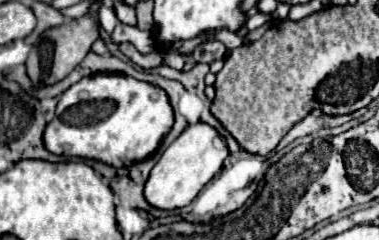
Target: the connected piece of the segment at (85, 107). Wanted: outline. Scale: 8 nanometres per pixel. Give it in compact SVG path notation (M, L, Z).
M95 74L73 84L59 96L55 116L43 132L43 144L53 154L61 154L67 158L99 160L113 168L125 168L151 156L161 144L161 140L167 136L171 126L173 108L169 104L165 90L123 74Z

